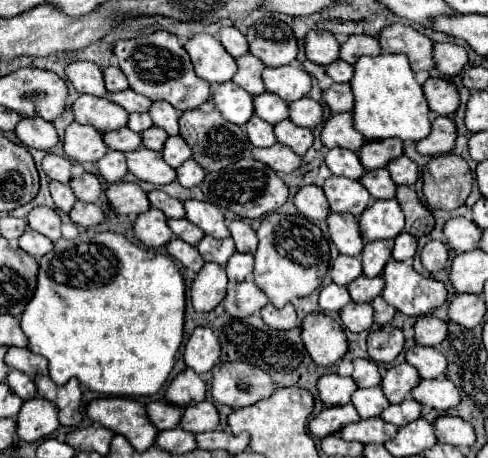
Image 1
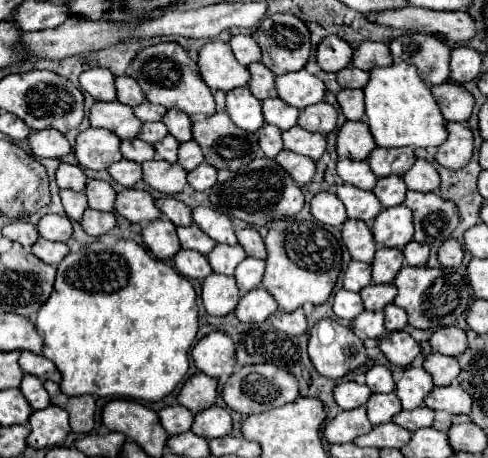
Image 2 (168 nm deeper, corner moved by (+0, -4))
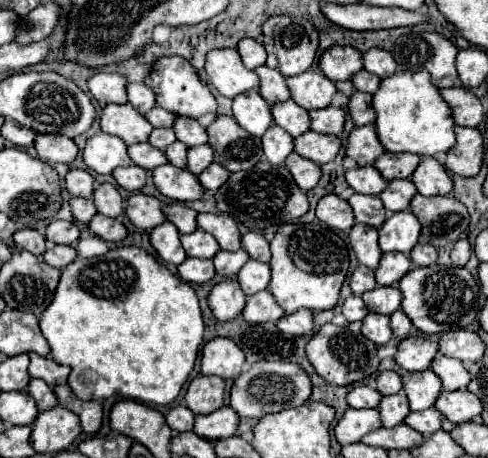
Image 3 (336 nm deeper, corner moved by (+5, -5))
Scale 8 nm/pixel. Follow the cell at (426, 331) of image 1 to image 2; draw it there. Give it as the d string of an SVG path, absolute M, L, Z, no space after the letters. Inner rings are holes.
M455 326L435 330L429 342L431 342L431 350L447 356L459 356L461 352L467 350L467 334Z

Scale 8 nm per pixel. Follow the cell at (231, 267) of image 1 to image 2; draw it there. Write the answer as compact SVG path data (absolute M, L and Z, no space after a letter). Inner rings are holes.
M245 258L235 270L239 290L245 294L251 288L257 288L261 284L261 280L263 280L263 272L265 272L265 260Z

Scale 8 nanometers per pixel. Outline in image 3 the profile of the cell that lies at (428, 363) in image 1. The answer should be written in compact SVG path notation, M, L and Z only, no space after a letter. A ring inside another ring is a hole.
M436 355L434 361L430 363L430 369L440 377L442 387L446 391L456 391L456 389L466 389L470 383L470 373L464 369L460 361L454 361L444 355Z

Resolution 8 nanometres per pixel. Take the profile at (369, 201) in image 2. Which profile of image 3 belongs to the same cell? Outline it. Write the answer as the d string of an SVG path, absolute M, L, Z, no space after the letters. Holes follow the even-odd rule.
M354 193L348 199L352 211L354 211L354 219L358 223L366 223L372 227L380 227L382 221L386 219L386 209L382 205L382 201L376 195L362 195L362 193Z

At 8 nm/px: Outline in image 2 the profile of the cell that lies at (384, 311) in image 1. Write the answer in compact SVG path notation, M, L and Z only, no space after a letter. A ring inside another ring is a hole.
M389 304L385 308L385 328L389 332L395 332L395 330L403 330L407 326L407 314L403 308L395 306L395 304Z

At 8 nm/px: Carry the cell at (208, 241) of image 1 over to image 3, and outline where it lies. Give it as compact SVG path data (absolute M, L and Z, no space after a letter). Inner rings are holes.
M240 249L240 251L236 251L236 253L218 251L212 261L214 261L214 267L216 267L216 273L218 273L218 275L222 275L222 277L232 277L232 275L238 273L240 265L244 265L248 259L250 259L250 255L248 255L244 249Z

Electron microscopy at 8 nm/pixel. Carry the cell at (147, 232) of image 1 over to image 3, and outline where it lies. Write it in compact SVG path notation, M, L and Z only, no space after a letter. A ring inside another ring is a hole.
M164 221L162 225L150 231L150 243L158 251L164 263L180 265L186 259L186 253L180 245L180 233L170 221Z

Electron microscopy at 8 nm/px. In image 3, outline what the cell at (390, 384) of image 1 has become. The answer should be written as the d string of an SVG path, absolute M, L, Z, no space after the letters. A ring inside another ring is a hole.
M430 369L422 373L412 373L410 379L404 381L404 393L408 397L410 411L424 411L432 407L440 391L442 391L442 383Z

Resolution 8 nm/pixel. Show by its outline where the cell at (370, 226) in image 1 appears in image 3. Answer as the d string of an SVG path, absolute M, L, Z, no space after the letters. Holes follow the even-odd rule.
M406 209L398 211L394 215L388 215L382 227L378 229L378 245L380 249L386 251L404 251L408 253L416 243L420 235L420 225L418 219Z

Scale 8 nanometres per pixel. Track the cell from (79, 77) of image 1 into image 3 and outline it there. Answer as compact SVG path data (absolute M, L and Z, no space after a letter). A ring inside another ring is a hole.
M96 73L88 79L88 91L100 105L126 103L126 83L120 73Z

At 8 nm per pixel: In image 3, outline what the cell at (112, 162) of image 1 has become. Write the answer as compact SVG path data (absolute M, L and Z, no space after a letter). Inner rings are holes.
M128 165L128 167L118 167L114 169L112 177L116 183L128 191L140 191L146 183L146 171L138 165Z

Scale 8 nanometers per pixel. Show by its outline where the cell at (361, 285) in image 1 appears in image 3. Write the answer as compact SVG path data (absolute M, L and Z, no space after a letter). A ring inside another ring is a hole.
M396 285L390 287L374 287L370 291L366 291L362 295L366 307L370 313L382 313L382 315L390 315L396 309L400 309L400 301L402 301L402 293Z

